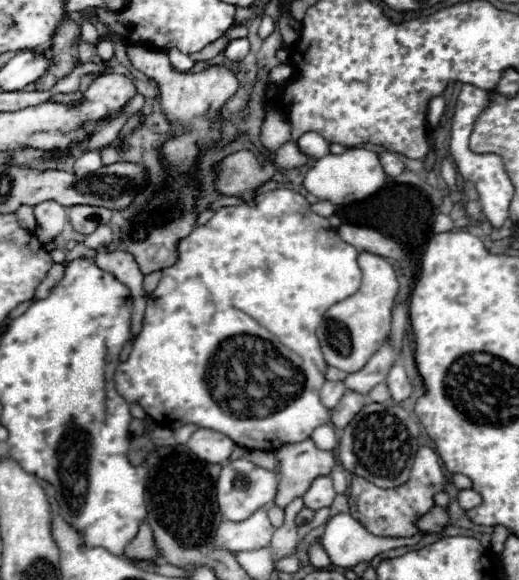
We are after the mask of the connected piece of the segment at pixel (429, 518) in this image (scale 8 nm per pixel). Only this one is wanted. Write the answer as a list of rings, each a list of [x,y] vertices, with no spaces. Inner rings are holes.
[[[433,506],[429,510],[429,514],[417,518],[417,528],[425,534],[441,534],[447,524],[449,524],[449,514],[447,514],[447,508],[441,508],[441,506]]]

